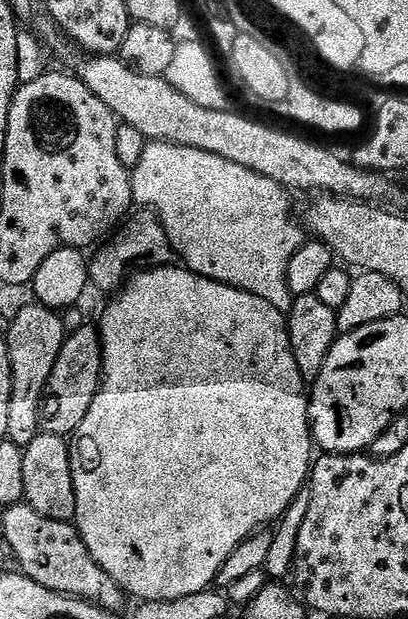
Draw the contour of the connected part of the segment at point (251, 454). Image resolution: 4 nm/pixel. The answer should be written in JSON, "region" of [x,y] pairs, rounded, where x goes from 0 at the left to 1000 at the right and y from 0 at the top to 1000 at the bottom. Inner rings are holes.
{"region":[[[446,428],[373,430],[368,435],[343,436],[343,444],[324,443],[301,457],[297,468],[279,478],[284,481],[252,502],[252,517],[238,522],[243,549],[252,559],[252,591],[248,595],[248,617],[235,630],[233,645],[208,677],[179,703],[179,727],[174,730],[174,756],[179,758],[179,790],[189,796],[189,829],[179,840],[194,853],[194,866],[208,874],[228,906],[287,939],[287,945],[301,953],[304,963],[321,961],[331,971],[350,974],[392,974],[395,971],[434,971],[444,964],[473,964],[473,958],[493,958],[510,953],[534,937],[542,913],[561,906],[561,893],[591,880],[613,864],[623,864],[672,847],[708,822],[708,816],[738,798],[757,780],[757,769],[767,753],[767,711],[762,708],[762,675],[757,674],[757,625],[738,609],[738,596],[728,596],[728,583],[718,583],[718,564],[708,557],[708,538],[703,536],[703,512],[696,504],[669,499],[659,486],[640,486],[640,480],[620,480],[620,473],[600,473],[591,467],[571,467],[561,460],[542,460],[520,451],[493,447],[483,441],[458,436]]]}

